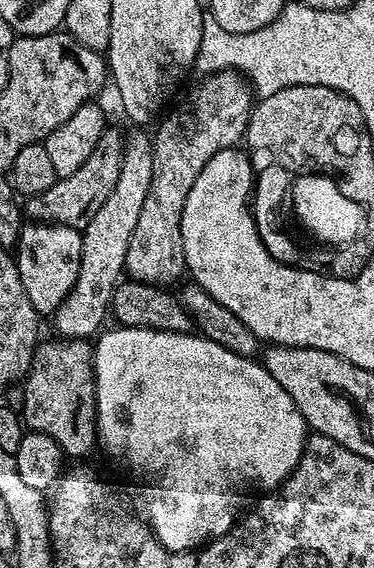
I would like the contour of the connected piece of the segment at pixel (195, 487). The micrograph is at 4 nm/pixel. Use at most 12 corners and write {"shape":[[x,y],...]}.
{"shape":[[149,328],[99,436],[165,448],[167,551],[280,488],[307,425],[264,363]]}

